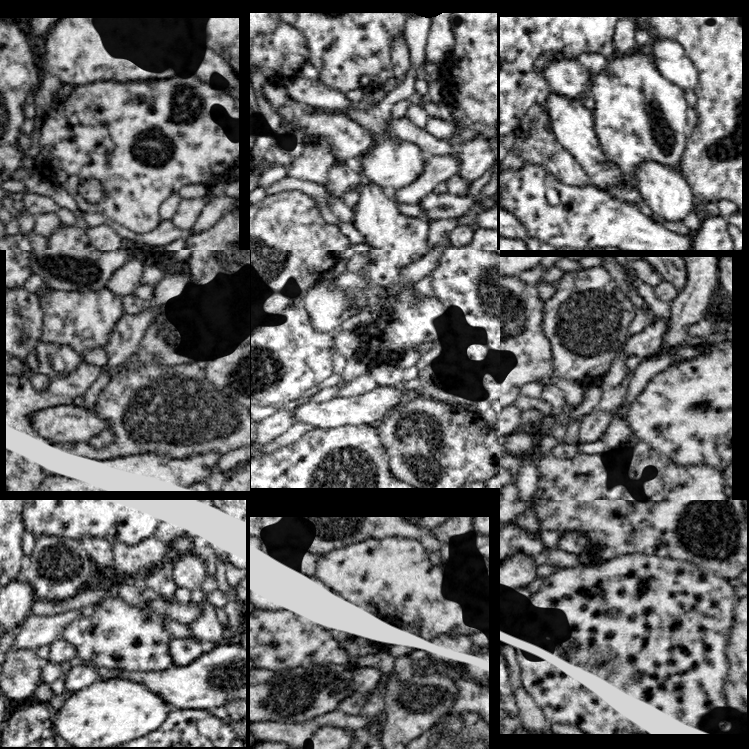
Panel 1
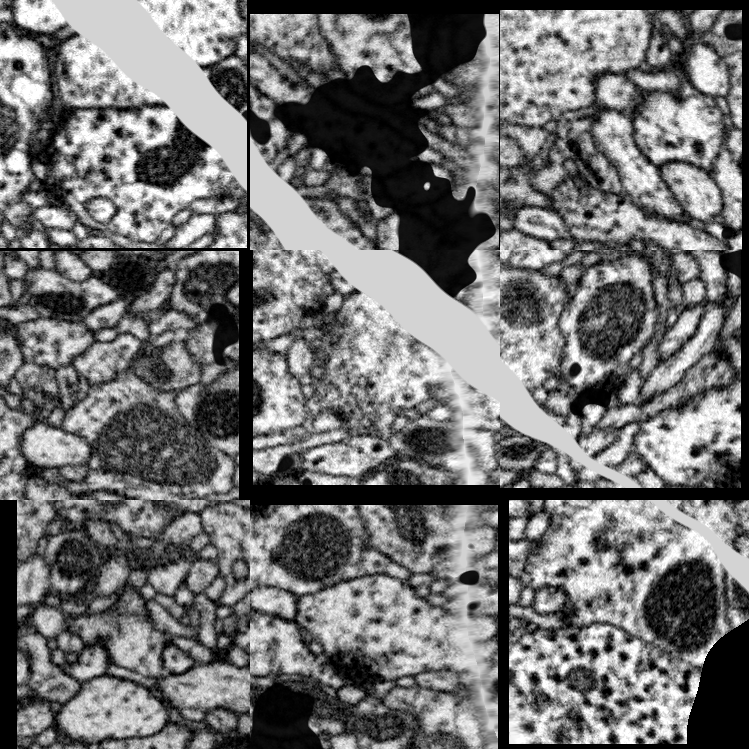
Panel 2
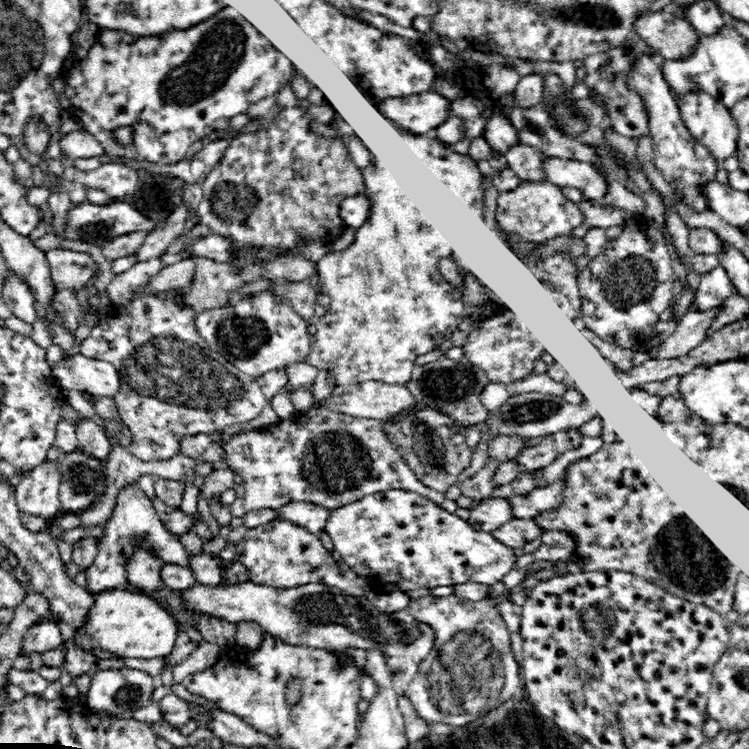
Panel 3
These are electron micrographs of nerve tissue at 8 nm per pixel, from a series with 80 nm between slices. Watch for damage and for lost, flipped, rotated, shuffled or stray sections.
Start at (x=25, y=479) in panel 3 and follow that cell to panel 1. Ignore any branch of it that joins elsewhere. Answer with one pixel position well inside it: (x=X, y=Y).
(x=14, y=605)

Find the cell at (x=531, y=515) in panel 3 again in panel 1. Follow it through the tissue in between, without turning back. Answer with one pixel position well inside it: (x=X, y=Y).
(x=515, y=508)

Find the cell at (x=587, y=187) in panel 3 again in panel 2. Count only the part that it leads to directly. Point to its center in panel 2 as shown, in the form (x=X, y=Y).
(x=545, y=224)

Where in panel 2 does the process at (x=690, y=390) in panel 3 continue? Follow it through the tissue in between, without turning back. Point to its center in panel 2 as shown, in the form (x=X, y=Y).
(x=704, y=443)

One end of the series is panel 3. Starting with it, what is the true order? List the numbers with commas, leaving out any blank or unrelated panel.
3, 2, 1

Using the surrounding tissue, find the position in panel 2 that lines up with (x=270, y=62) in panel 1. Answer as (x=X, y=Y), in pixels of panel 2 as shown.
(x=309, y=74)

